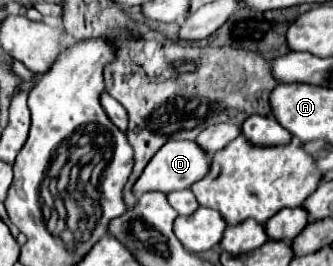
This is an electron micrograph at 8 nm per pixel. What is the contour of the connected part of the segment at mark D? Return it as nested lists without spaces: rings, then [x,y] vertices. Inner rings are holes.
[[[168,140],[158,152],[156,156],[150,160],[150,164],[144,168],[142,176],[138,178],[138,182],[134,184],[134,192],[136,196],[150,192],[150,190],[160,190],[160,192],[174,192],[174,190],[186,190],[190,188],[194,182],[202,180],[202,176],[206,176],[206,172],[210,170],[210,154],[204,152],[194,140]]]

